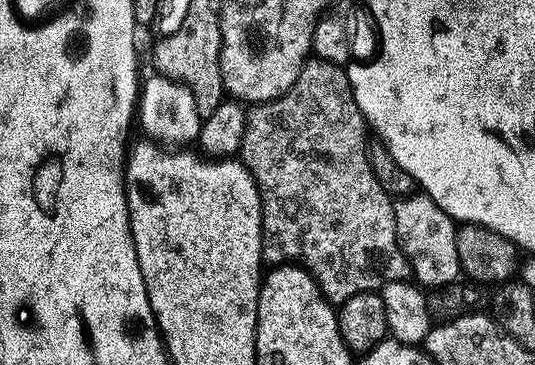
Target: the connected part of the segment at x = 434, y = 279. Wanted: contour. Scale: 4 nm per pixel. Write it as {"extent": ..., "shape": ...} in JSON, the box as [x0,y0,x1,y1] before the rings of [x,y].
{"extent":[394,193,461,289],"shape":[[[422,193],[396,198],[394,205],[395,232],[399,238],[399,248],[409,261],[414,282],[427,289],[456,282],[461,275],[455,236],[456,220]]]}

